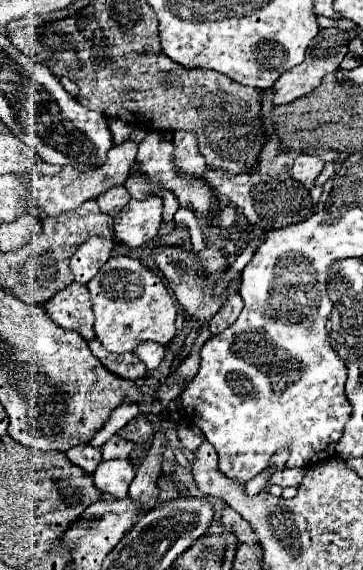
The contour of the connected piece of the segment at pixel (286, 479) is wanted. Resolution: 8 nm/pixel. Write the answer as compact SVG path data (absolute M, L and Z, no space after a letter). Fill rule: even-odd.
M284 469L272 475L272 483L280 487L298 487L304 477L304 469Z

